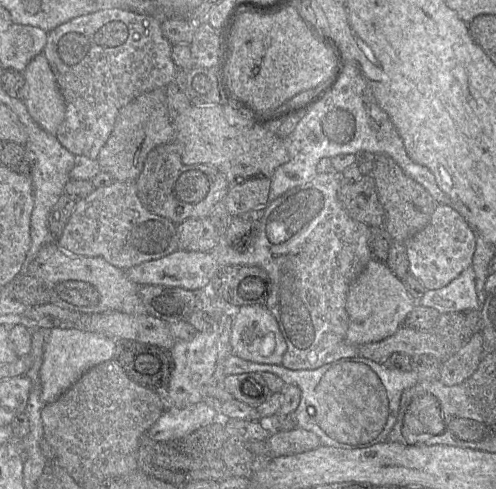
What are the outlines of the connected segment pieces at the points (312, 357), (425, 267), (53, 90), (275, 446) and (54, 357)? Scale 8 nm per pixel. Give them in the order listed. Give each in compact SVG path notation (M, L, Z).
M330 171L317 174L311 181L297 186L269 202L253 233L243 246L224 242L211 253L220 268L228 266L256 266L266 271L271 290L265 307L276 319L287 349L282 364L288 369L316 369L341 358L359 355L359 346L346 343L348 315L345 309L350 284L372 259L369 248L370 228L352 219L338 199L341 174Z
M438 204L429 223L404 245L409 260L409 272L426 290L434 290L446 286L472 265L476 232L455 209L446 204Z
M43 52L29 62L23 77L27 82L25 106L29 114L41 128L55 135L65 118L65 101Z
M296 427L293 430L281 430L268 439L270 458L289 456L316 449L321 445L315 433Z
M56 327L44 339L40 366L41 399L45 404L56 402L89 369L114 359L117 341L79 327Z

